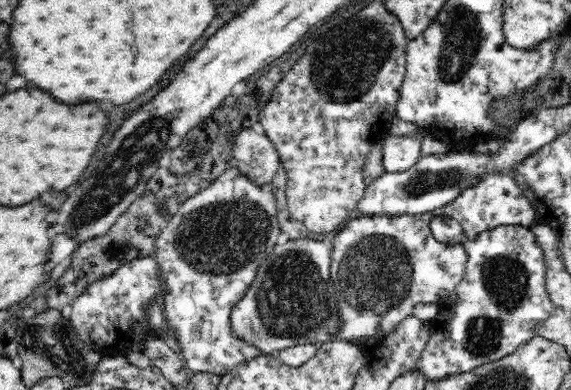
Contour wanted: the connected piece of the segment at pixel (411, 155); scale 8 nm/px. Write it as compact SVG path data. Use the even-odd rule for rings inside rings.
M424 133L414 135L387 134L383 145L383 165L387 172L403 172L412 168L421 156Z

